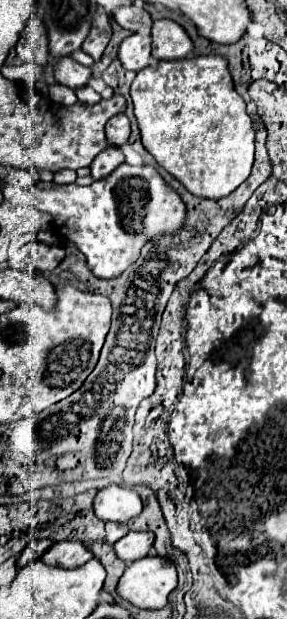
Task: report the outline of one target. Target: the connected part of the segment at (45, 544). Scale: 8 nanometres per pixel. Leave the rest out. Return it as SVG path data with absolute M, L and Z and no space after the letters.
M41 540L41 542L33 542L33 544L29 544L27 548L25 548L25 552L21 554L21 558L19 558L19 568L23 568L25 564L29 564L29 562L33 562L33 560L39 560L43 554L45 554L45 550L49 550L49 546L53 546L55 542L49 542L49 540Z

